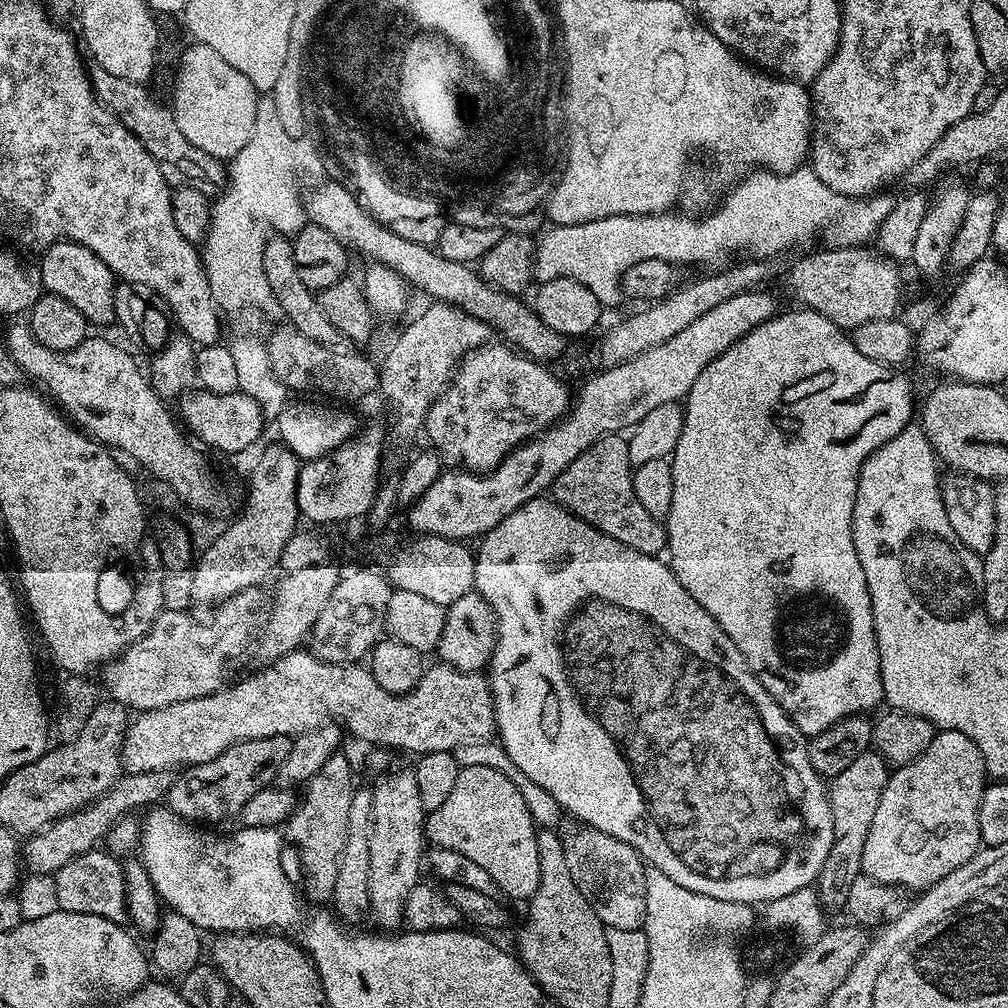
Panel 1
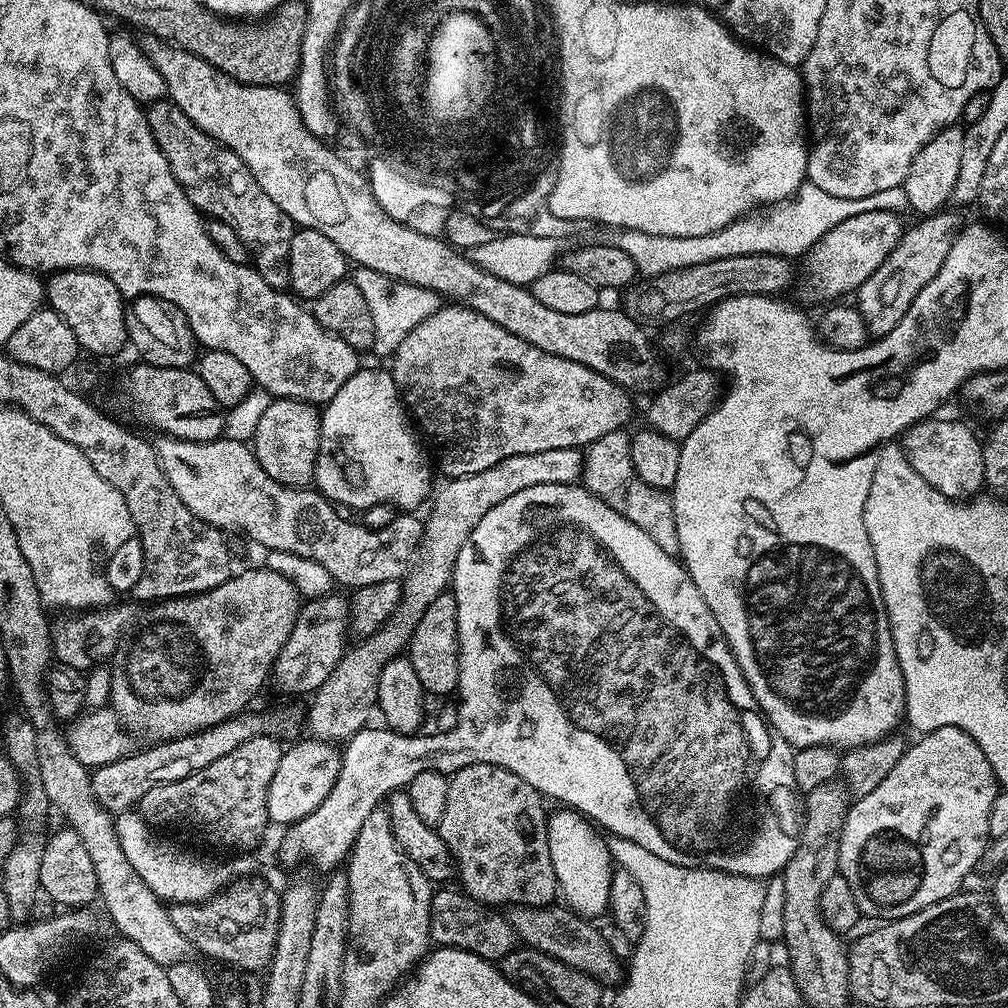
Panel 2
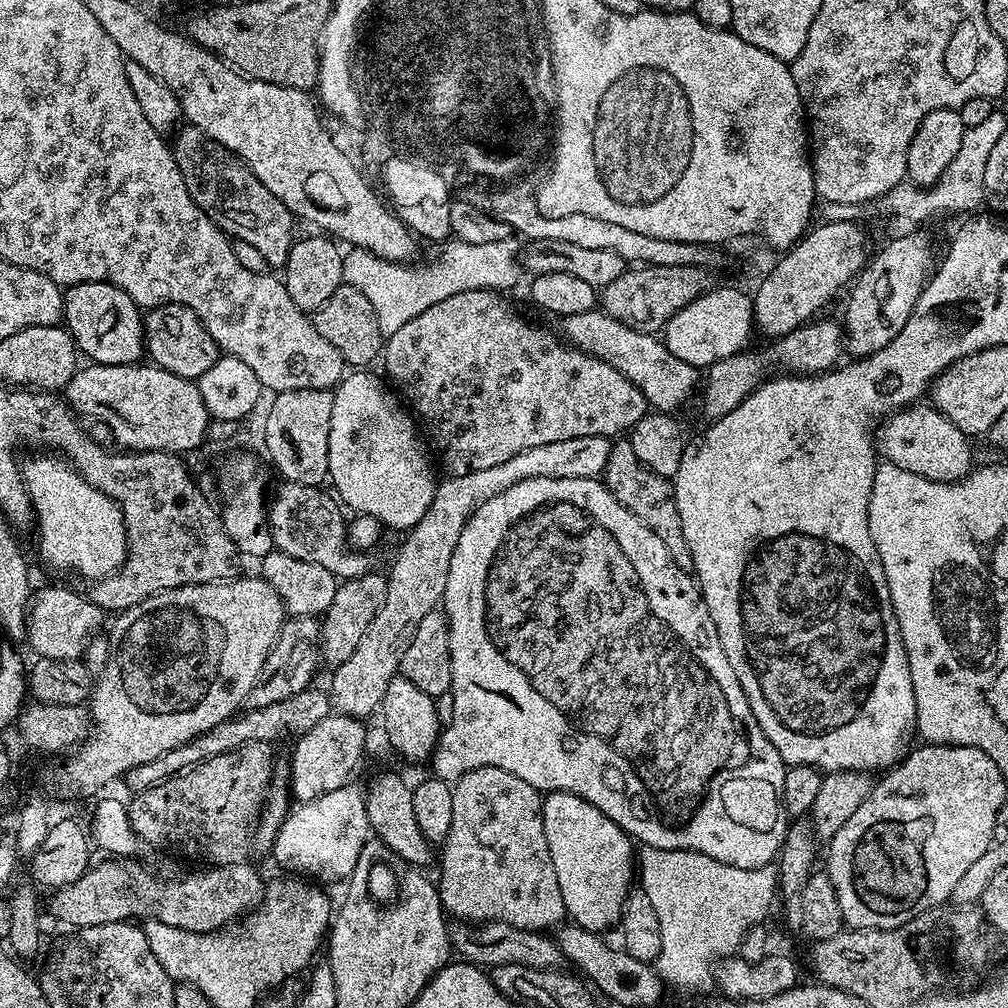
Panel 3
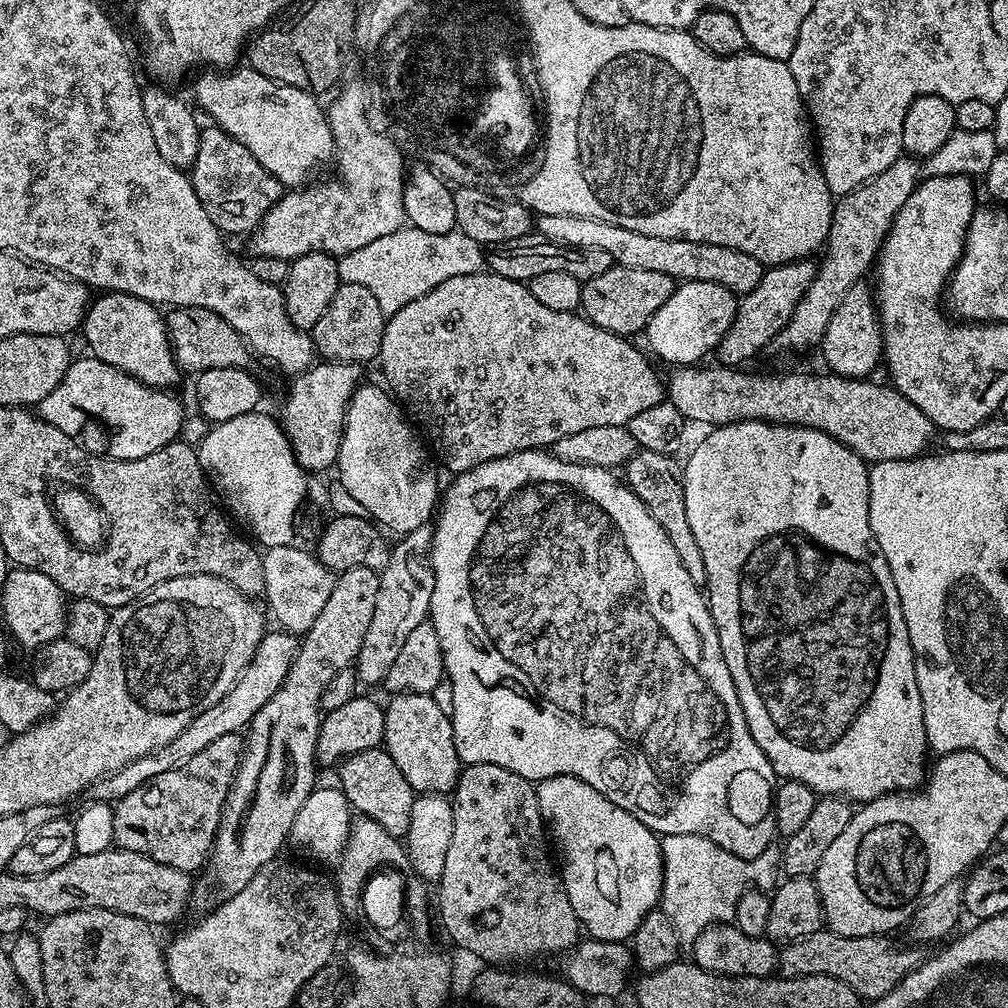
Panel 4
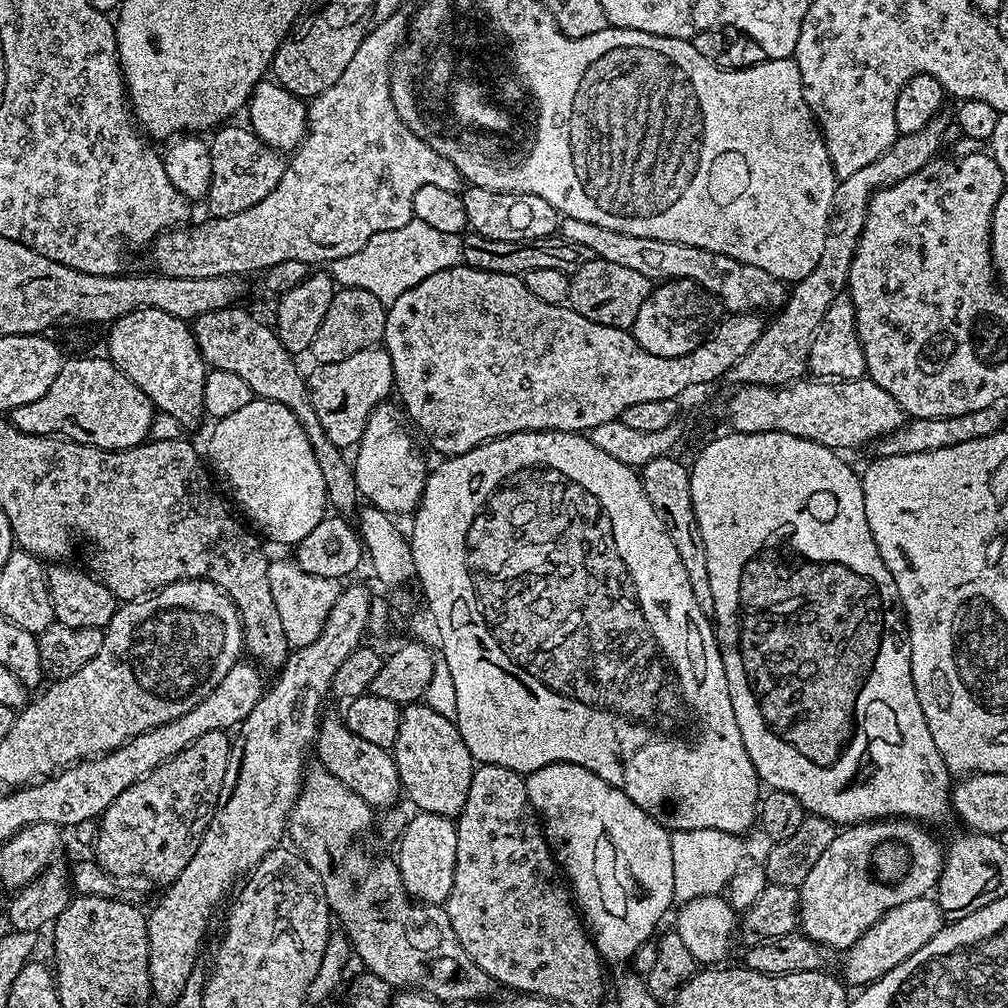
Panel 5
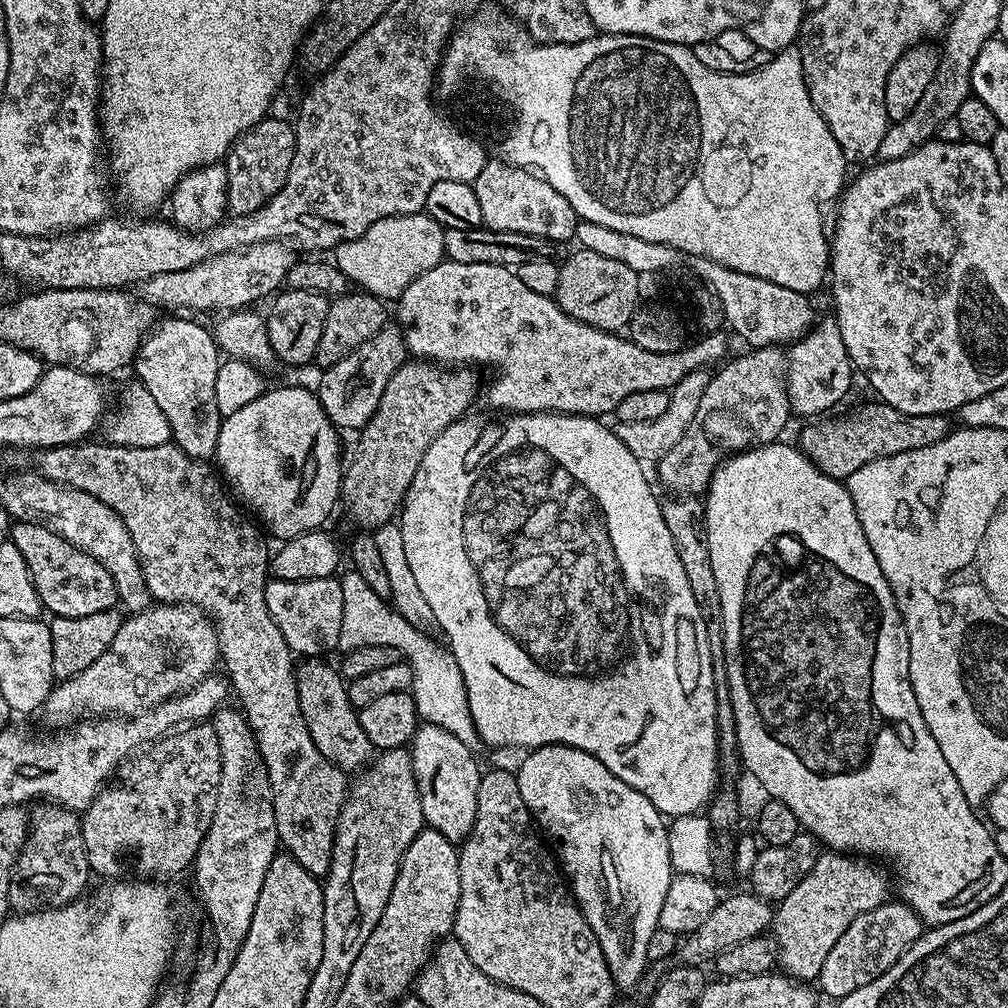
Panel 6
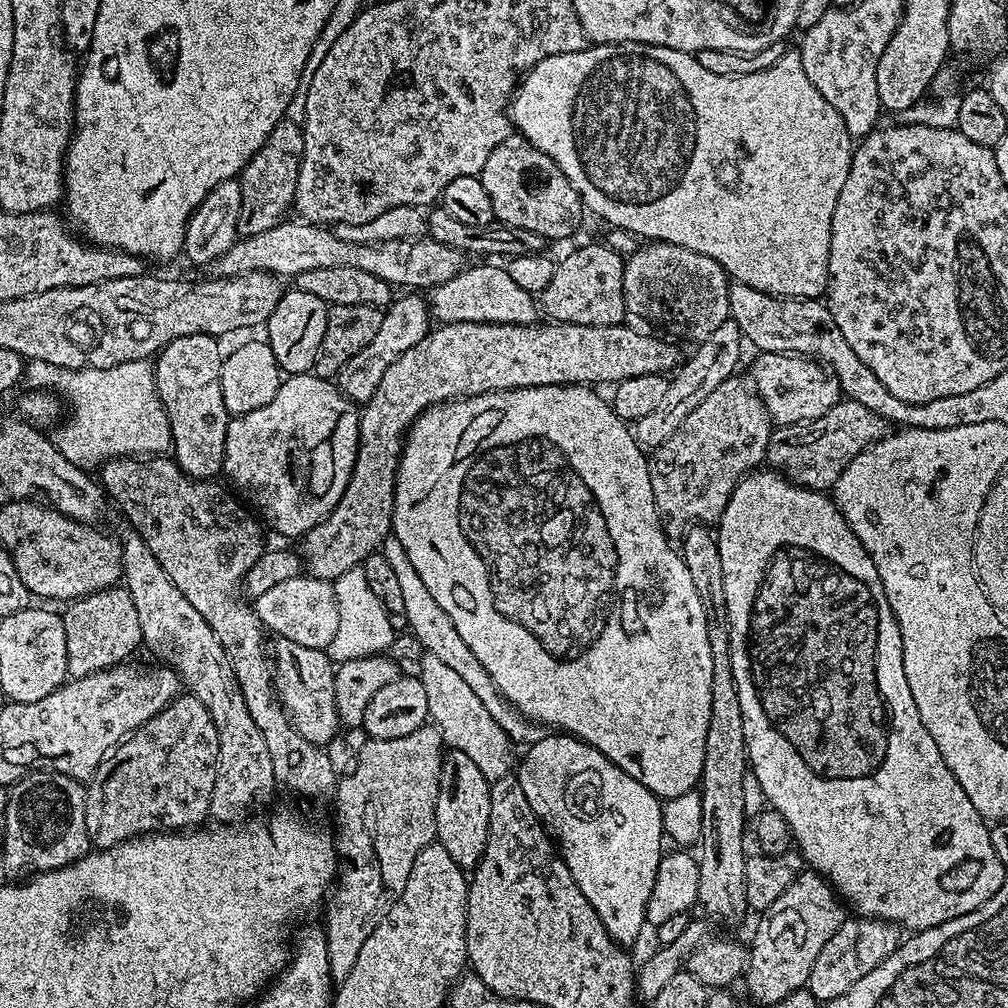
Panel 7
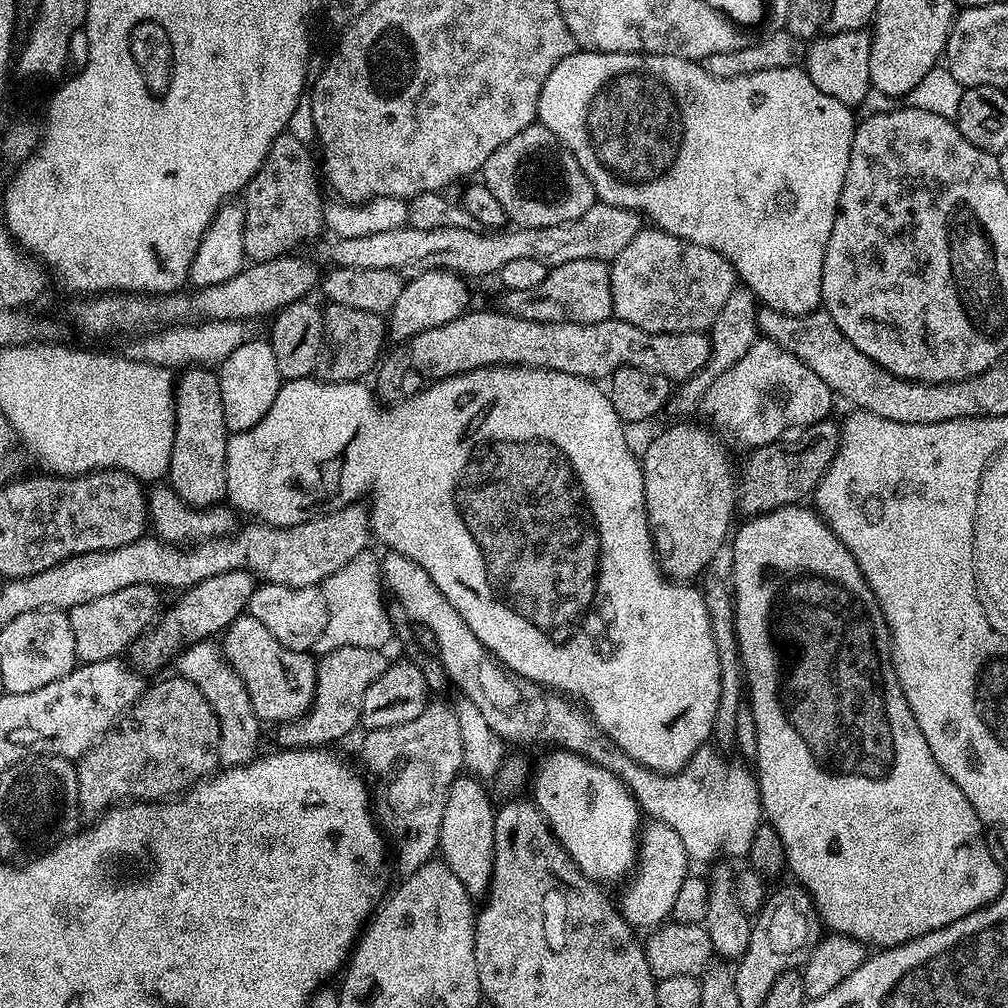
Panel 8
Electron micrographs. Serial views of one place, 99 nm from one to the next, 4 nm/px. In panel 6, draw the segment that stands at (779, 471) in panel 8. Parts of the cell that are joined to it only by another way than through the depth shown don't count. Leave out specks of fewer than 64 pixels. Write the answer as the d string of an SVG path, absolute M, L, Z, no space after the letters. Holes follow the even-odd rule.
M875 403L864 404L845 416L833 415L819 422L805 423L808 425L801 430L798 441L800 451L818 466L818 470L844 482L854 470L862 470L866 462L890 458L890 454L906 454L906 450L922 450L922 446L934 446L934 442L942 442L942 438L954 430L954 424L945 414L902 414L902 410L894 410L894 406Z

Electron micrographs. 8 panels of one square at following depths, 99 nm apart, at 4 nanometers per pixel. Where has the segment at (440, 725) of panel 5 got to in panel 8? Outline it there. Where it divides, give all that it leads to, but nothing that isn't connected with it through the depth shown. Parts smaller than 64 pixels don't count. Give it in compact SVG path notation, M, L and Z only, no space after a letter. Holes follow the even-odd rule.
M461 774L457 776L455 782L450 786L450 794L446 798L446 810L442 810L442 830L440 831L439 855L444 864L466 886L468 895L473 898L480 898L487 893L492 884L494 874L494 818L496 808L492 800L488 797L488 792L483 788L481 781L471 774Z

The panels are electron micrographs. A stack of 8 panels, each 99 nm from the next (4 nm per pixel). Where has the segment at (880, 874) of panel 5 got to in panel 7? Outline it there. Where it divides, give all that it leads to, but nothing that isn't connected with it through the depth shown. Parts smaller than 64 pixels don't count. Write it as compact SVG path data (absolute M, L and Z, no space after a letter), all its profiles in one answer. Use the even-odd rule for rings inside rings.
M800 872L798 878L790 882L786 894L759 917L760 925L748 948L746 981L749 994L760 1004L775 1006L794 990L805 987L822 946L830 942L834 930L842 927L845 919L846 905L836 895L835 888L818 872Z

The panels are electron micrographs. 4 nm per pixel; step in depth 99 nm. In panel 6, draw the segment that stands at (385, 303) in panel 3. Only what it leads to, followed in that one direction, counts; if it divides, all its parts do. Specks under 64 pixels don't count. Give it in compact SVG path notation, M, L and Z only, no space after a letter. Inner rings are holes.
M427 211L382 218L366 234L356 240L343 240L334 249L334 262L348 281L385 302L399 301L414 278L426 274L443 259L444 227Z

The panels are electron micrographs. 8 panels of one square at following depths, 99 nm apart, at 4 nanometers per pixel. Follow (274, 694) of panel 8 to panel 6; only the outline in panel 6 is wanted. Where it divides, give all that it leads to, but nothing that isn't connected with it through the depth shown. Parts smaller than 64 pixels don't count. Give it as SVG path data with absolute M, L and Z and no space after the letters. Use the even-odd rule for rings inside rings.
M304 658L296 668L296 689L302 706L302 718L306 718L310 738L314 738L314 746L322 750L322 758L352 774L373 759L374 747L359 721L359 711L350 702L345 678L326 661L324 658Z

